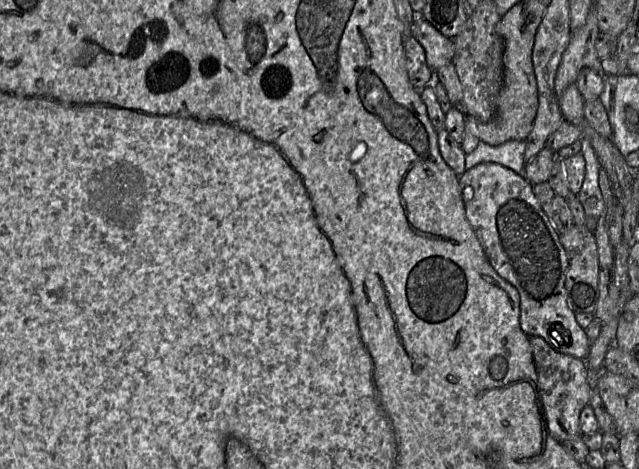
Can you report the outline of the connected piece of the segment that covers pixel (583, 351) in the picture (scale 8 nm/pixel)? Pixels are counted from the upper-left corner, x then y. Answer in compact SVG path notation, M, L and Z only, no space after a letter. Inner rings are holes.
M486 162L486 163L480 163L474 167L472 167L469 170L466 170L461 176L459 176L459 187L460 187L460 194L461 198L464 204L464 209L465 209L465 214L466 218L471 225L472 229L474 230L476 237L478 238L485 255L493 267L493 269L496 271L496 273L509 282L511 285L513 285L520 297L520 327L522 331L527 335L527 336L539 336L543 338L547 343L549 343L553 349L558 352L562 353L565 355L570 355L573 356L577 359L580 360L586 360L589 351L590 351L590 346L592 343L590 343L585 329L581 328L580 325L577 323L575 319L575 313L571 310L571 308L568 305L567 302L567 292L565 288L565 279L566 279L566 272L568 269L568 258L566 255L566 252L560 242L559 239L559 234L555 230L553 224L551 223L550 219L542 209L537 197L535 196L533 192L533 184L531 184L524 176L524 174L518 174L512 171L511 169L508 169L500 164L497 163L491 163L491 162ZM565 332L565 335L570 336L571 341L570 344L566 344L563 340L561 342L559 338L559 334Z

